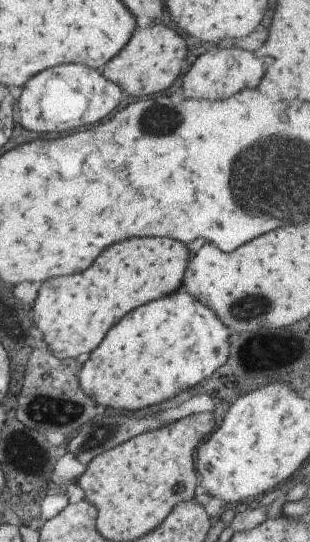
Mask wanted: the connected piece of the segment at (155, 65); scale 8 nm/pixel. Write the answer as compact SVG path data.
M151 23L143 29L134 28L124 49L120 49L120 53L116 53L112 61L105 63L100 73L102 77L120 86L121 91L126 91L132 97L154 95L166 91L174 83L180 71L178 65L182 63L184 55L186 55L184 41L170 27Z

